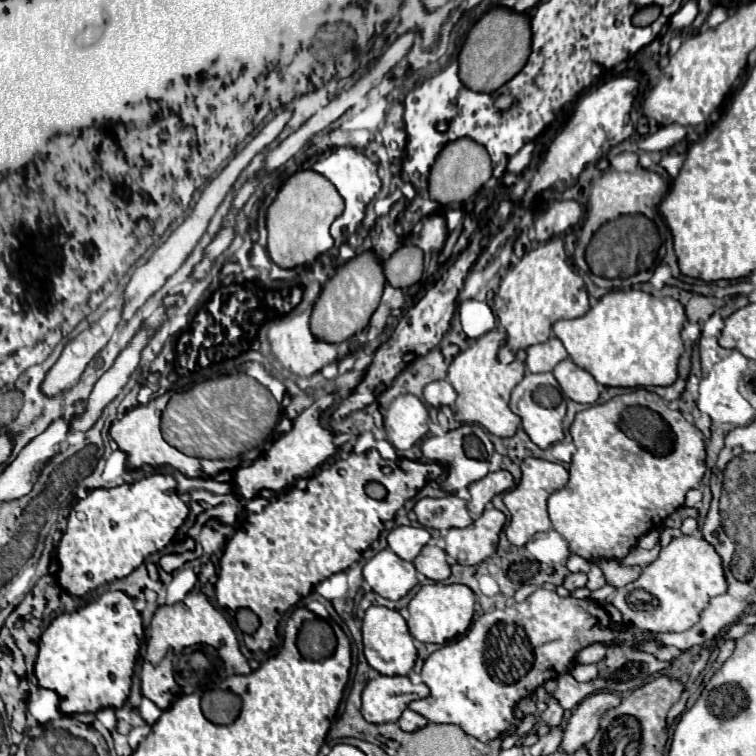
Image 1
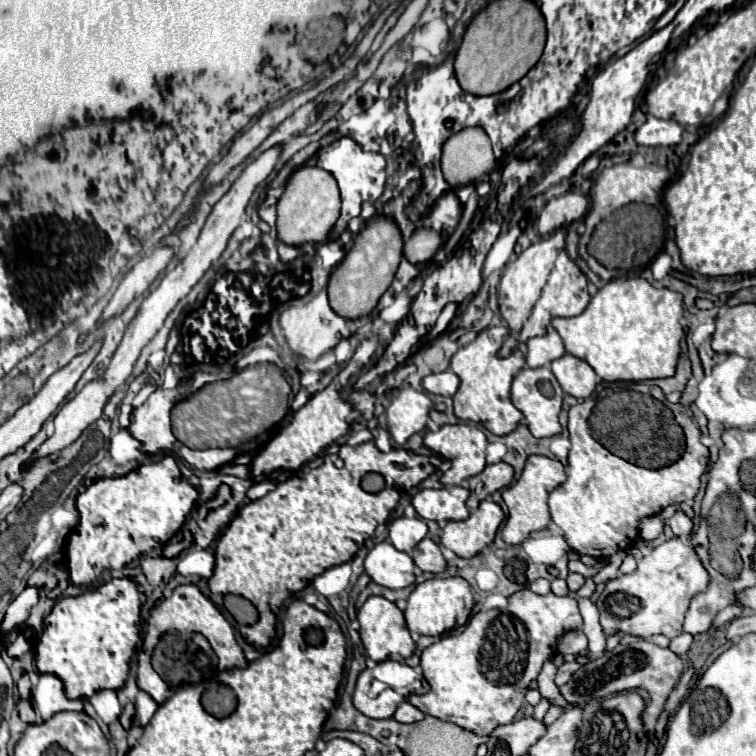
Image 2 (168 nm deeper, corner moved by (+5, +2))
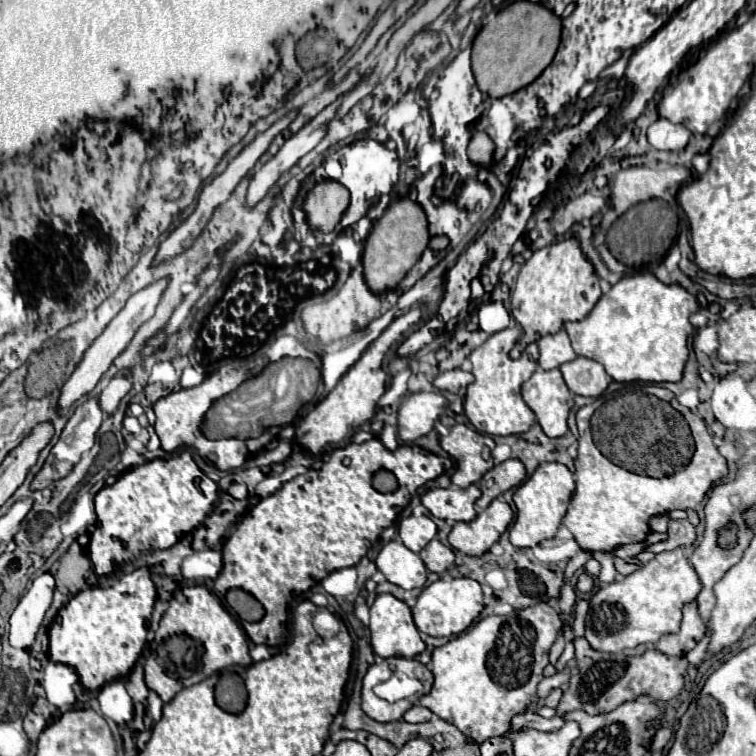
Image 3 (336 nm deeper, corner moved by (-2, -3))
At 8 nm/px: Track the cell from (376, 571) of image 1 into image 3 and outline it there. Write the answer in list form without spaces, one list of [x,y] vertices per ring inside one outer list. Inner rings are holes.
[[[400,541],[386,543],[376,559],[376,565],[378,565],[378,571],[384,573],[384,577],[390,583],[402,589],[424,587],[426,583],[424,561]]]

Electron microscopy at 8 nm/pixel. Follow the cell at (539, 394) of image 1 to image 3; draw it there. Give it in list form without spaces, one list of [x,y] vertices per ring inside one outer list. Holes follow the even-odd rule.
[[[536,369],[522,385],[526,405],[536,413],[536,419],[548,437],[562,437],[568,433],[568,415],[574,405],[574,395],[566,387],[560,369]]]

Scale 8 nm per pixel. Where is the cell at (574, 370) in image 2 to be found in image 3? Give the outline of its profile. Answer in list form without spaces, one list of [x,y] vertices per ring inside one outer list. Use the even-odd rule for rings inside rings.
[[[576,357],[574,361],[564,363],[560,371],[568,389],[584,397],[600,397],[610,383],[606,369],[598,361],[588,357]]]

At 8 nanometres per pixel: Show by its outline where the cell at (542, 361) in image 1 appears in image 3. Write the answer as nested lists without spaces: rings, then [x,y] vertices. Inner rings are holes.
[[[560,329],[554,335],[544,335],[538,341],[538,347],[540,347],[538,365],[542,369],[556,369],[566,361],[576,359],[576,353],[574,353],[570,339],[568,339],[568,333],[564,329]]]

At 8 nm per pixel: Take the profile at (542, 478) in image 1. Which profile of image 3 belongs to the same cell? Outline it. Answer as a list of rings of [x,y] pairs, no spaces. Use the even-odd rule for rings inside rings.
[[[542,463],[532,477],[528,477],[516,491],[516,521],[510,527],[510,543],[516,547],[536,547],[544,539],[552,539],[566,515],[570,497],[574,493],[574,475],[562,463]]]

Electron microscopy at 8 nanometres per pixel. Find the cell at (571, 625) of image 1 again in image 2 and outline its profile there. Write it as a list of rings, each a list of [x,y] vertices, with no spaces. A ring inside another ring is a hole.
[[[523,588],[509,596],[509,606],[505,610],[477,612],[469,618],[461,632],[443,636],[439,642],[423,650],[419,666],[423,678],[429,682],[429,692],[423,696],[409,696],[409,704],[421,708],[421,712],[427,716],[449,720],[473,734],[487,736],[489,732],[493,732],[493,728],[511,724],[515,720],[515,714],[525,702],[525,692],[529,690],[529,684],[539,676],[543,664],[547,660],[553,660],[559,646],[559,638],[565,632],[581,628],[581,624],[583,620],[575,598],[561,598],[553,592],[541,596],[531,592],[529,588]]]

